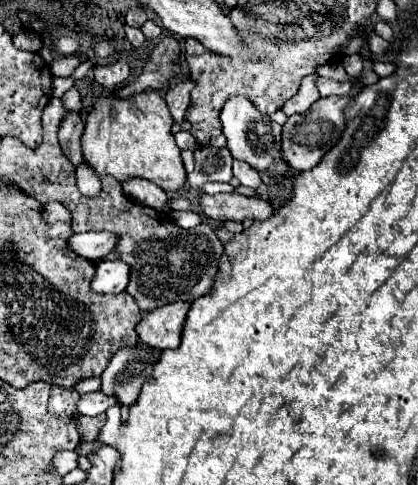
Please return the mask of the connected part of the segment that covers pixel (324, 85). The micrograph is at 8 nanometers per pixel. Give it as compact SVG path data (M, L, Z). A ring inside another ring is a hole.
M317 78L317 88L319 88L321 98L351 94L351 82L339 82L339 80L329 80L329 78Z

